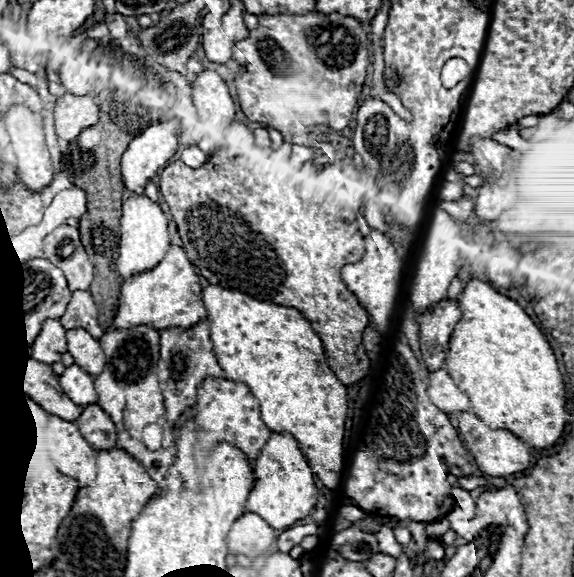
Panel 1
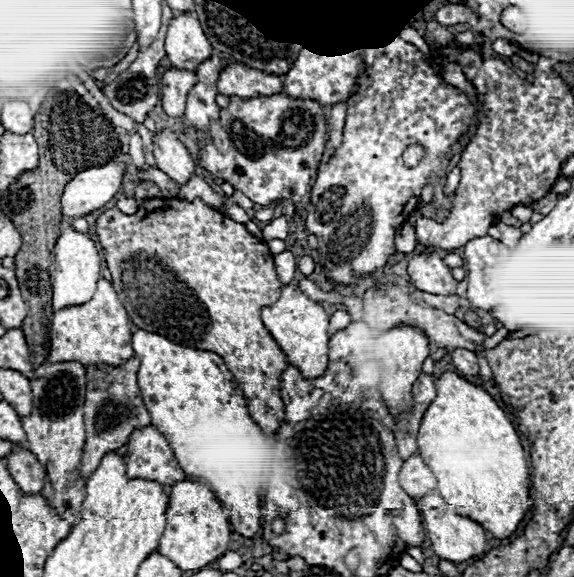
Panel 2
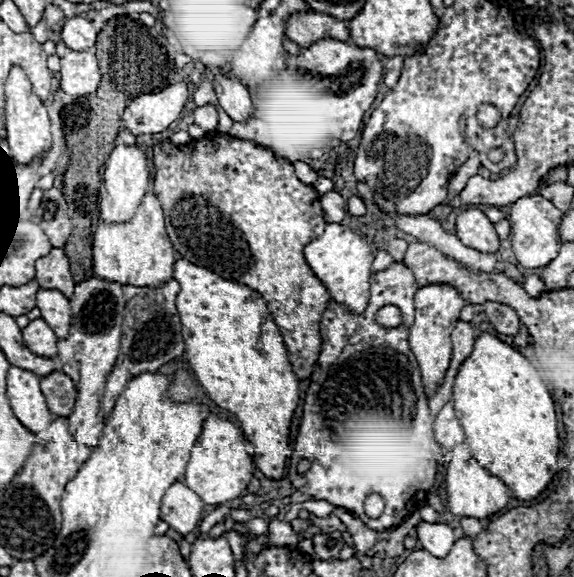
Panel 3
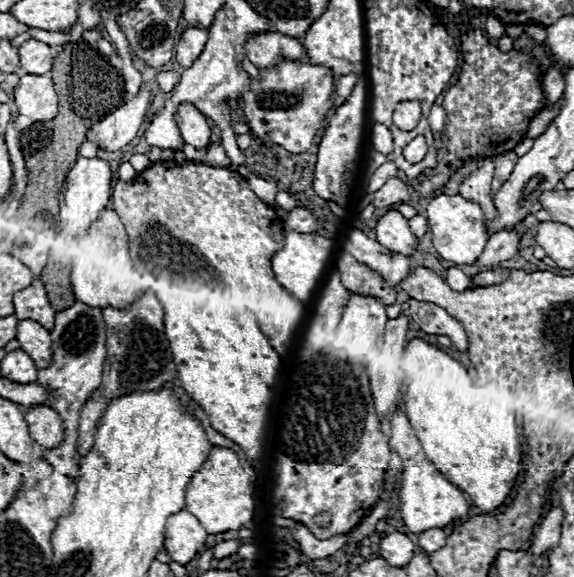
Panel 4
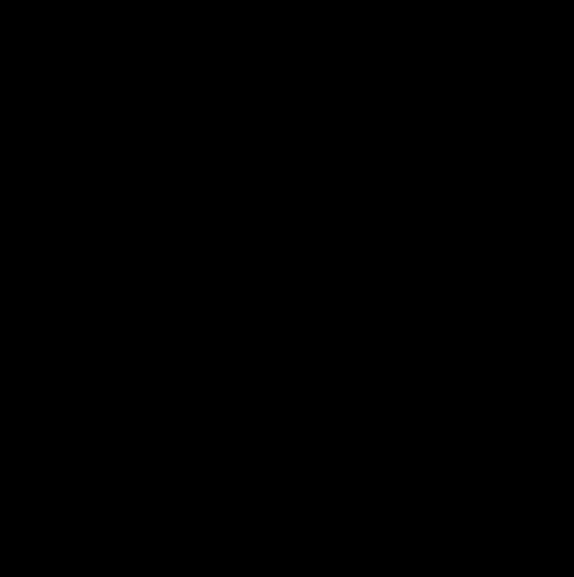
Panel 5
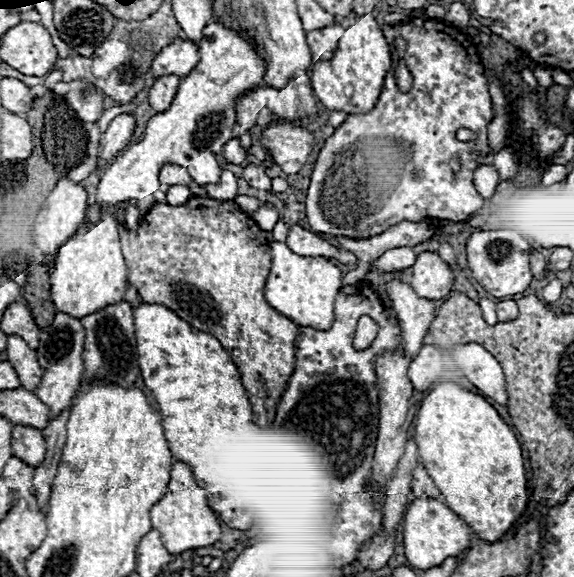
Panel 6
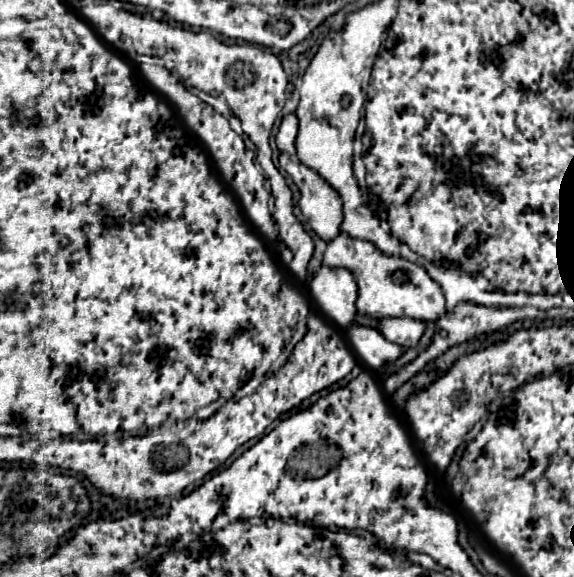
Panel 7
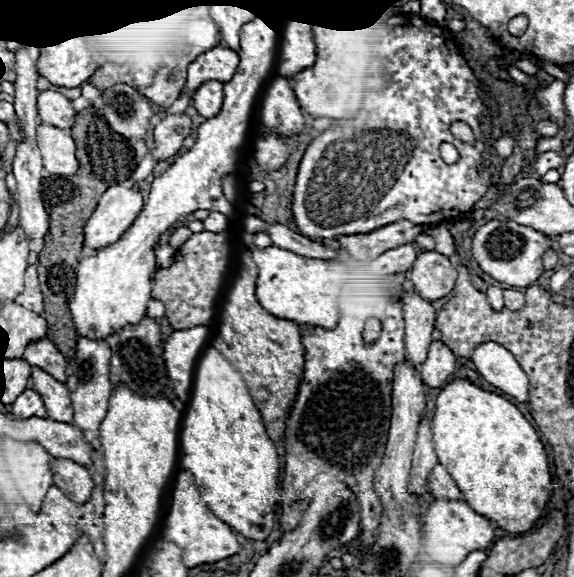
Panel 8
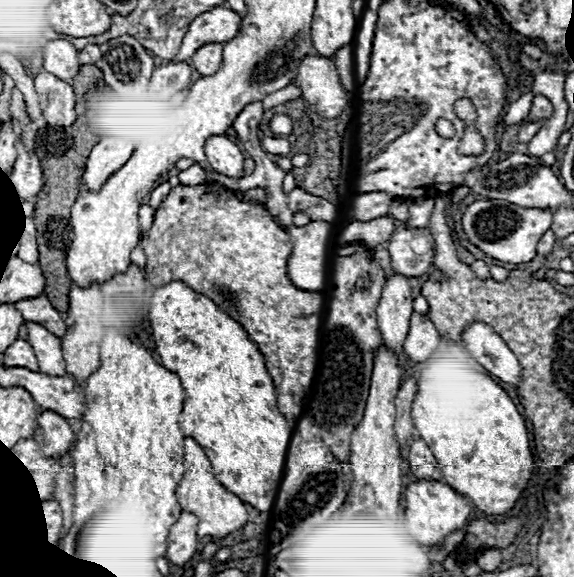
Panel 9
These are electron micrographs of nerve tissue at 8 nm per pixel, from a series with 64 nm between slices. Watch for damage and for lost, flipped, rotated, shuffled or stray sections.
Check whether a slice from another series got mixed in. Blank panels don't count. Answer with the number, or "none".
7

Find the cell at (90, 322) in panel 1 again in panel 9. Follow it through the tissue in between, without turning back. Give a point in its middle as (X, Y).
(38, 310)

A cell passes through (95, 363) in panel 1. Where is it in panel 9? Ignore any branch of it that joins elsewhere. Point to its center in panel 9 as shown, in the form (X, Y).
(48, 349)

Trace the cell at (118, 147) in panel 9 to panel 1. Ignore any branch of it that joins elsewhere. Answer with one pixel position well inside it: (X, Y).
(145, 238)

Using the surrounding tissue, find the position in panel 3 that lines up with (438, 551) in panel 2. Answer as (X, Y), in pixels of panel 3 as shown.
(459, 504)

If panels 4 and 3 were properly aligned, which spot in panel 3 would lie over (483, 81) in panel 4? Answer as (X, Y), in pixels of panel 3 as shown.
(568, 84)

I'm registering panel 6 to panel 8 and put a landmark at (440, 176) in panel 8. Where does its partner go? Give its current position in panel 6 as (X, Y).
(446, 181)

